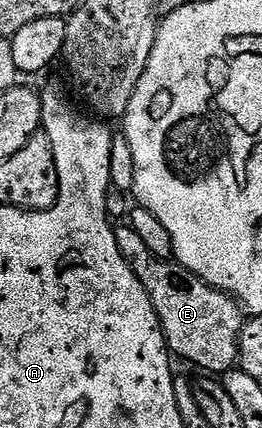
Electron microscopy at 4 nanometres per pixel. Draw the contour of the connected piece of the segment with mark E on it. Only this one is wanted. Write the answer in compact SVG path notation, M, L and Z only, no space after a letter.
M131 233L129 237L121 239L122 254L152 300L152 308L160 320L162 335L171 355L199 366L210 376L221 376L227 370L235 369L237 340L244 325L241 305L215 286L209 286L203 278L196 277L191 270L178 265L177 261L157 258L148 252L148 244L144 244L138 234Z

